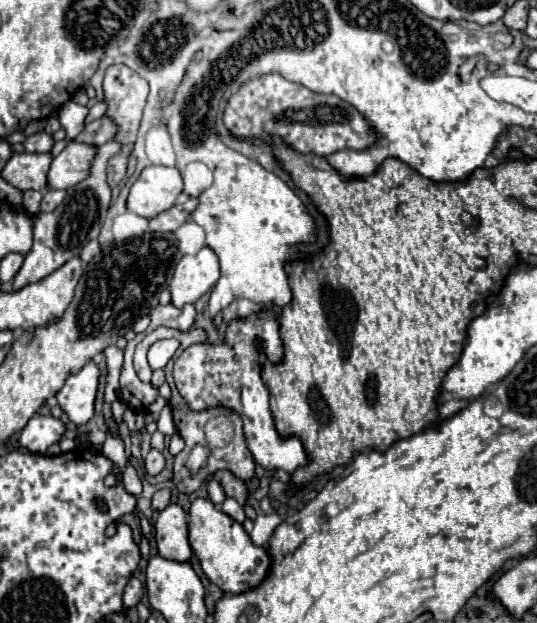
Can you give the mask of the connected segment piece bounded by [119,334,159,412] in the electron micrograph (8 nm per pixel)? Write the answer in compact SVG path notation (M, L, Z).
M137 334L125 348L125 362L123 362L123 370L121 370L121 388L119 388L119 396L121 400L125 400L125 404L137 412L147 412L149 406L157 400L159 390L155 386L151 386L149 382L141 382L135 368L133 368L133 350L135 346L143 340L143 334Z

